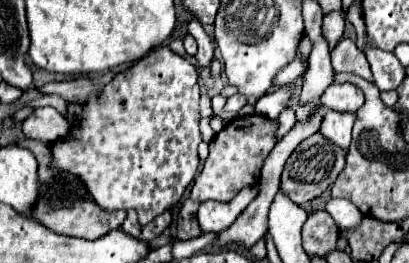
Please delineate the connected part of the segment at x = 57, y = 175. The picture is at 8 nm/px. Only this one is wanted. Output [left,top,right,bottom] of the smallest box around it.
[24,138,126,240]

